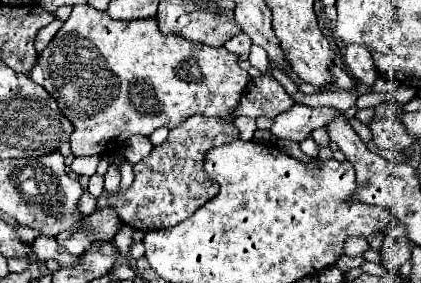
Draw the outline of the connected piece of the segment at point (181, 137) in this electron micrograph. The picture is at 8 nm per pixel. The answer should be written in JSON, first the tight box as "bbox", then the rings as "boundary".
{"bbox":[98,116,240,232],"boundary":[[[206,116],[188,118],[182,122],[182,126],[170,130],[168,138],[160,146],[152,148],[152,152],[134,166],[132,186],[124,194],[102,194],[98,198],[98,208],[112,204],[124,224],[142,232],[176,226],[190,218],[200,206],[204,206],[219,192],[218,183],[204,172],[202,156],[210,148],[228,144],[238,138],[240,132],[232,122]]]}

